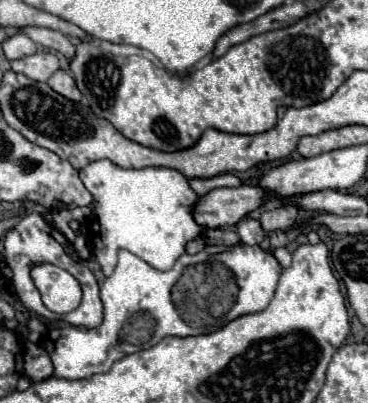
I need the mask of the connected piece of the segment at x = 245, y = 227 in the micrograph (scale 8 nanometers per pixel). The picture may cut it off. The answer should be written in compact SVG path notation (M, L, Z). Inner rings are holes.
M243 219L237 225L237 235L245 245L259 245L265 239L265 231L257 219Z

